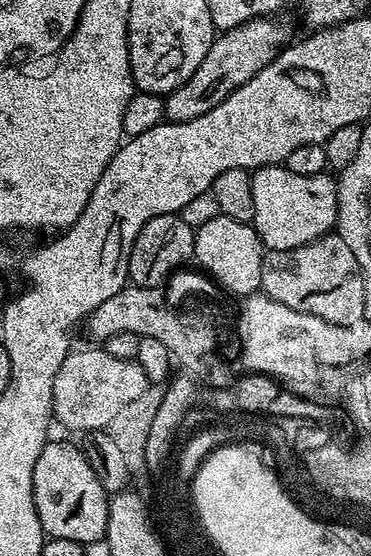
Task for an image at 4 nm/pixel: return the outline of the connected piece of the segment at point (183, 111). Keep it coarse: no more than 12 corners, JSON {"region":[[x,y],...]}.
{"region":[[276,16],[213,37],[194,76],[164,98],[194,120],[258,76],[293,37]]}

